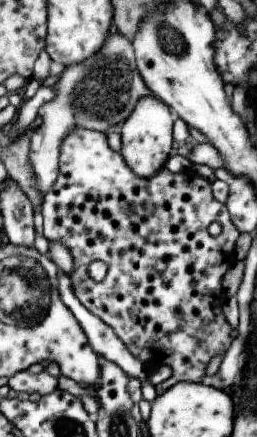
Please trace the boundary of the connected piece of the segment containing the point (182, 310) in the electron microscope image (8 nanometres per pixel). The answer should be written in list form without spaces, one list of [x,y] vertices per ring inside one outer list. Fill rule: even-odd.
[[[74,128],[68,130],[68,136],[64,136],[62,144],[60,144],[60,156],[58,156],[58,178],[54,182],[54,186],[48,190],[42,203],[42,216],[44,216],[44,233],[42,236],[49,242],[62,242],[70,254],[74,263],[71,278],[73,284],[74,295],[80,303],[95,316],[98,316],[102,322],[108,324],[114,333],[128,348],[128,352],[136,358],[140,358],[140,362],[144,364],[146,372],[153,373],[162,366],[168,366],[172,370],[172,375],[168,380],[156,385],[157,394],[164,394],[168,388],[172,388],[178,382],[202,383],[206,378],[206,369],[208,364],[216,355],[225,356],[226,350],[230,348],[232,340],[232,327],[227,322],[222,307],[228,296],[224,290],[224,276],[226,272],[233,268],[237,262],[235,256],[236,242],[241,233],[232,224],[228,208],[222,199],[213,196],[211,183],[204,178],[198,176],[193,171],[186,170],[173,174],[170,170],[163,167],[156,172],[151,178],[140,178],[136,176],[130,166],[124,161],[124,158],[116,151],[106,137],[106,132]],[[217,226],[220,229],[218,236],[212,236],[209,230],[211,227]],[[94,261],[102,261],[108,266],[108,274],[102,282],[94,282],[90,278],[88,271],[89,265]]]

